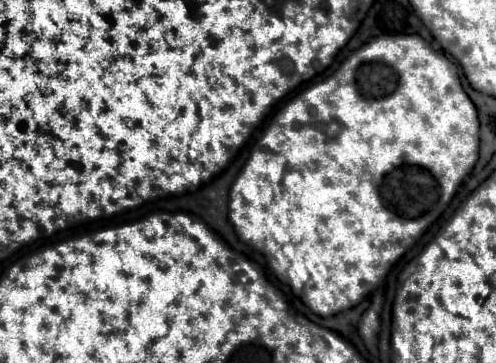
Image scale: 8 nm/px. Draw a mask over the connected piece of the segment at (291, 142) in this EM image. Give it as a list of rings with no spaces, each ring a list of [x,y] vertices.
[[[417,34],[378,36],[355,50],[335,76],[303,90],[295,100],[283,106],[267,126],[265,134],[253,148],[250,158],[241,170],[239,178],[229,192],[229,222],[237,236],[267,256],[273,274],[293,288],[293,294],[301,298],[311,312],[319,316],[333,316],[337,312],[357,306],[371,294],[381,280],[395,266],[395,262],[415,246],[415,242],[443,214],[451,198],[465,178],[471,174],[479,156],[479,120],[477,108],[461,88],[459,68],[441,52],[435,52]]]

